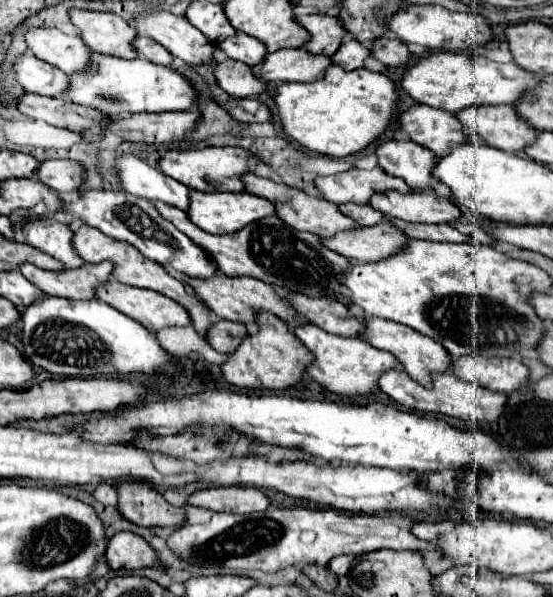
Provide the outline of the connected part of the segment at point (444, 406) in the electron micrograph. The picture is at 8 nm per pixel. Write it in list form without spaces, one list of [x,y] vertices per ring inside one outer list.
[[[390,371],[384,373],[380,379],[380,387],[386,395],[390,395],[394,401],[400,405],[412,409],[412,411],[422,411],[422,413],[442,413],[458,419],[474,419],[474,421],[498,421],[504,415],[504,407],[508,401],[506,393],[496,393],[490,389],[484,389],[480,385],[474,385],[470,381],[458,379],[452,373],[444,375],[434,375],[434,387],[426,389],[414,379],[410,379],[404,371]]]

